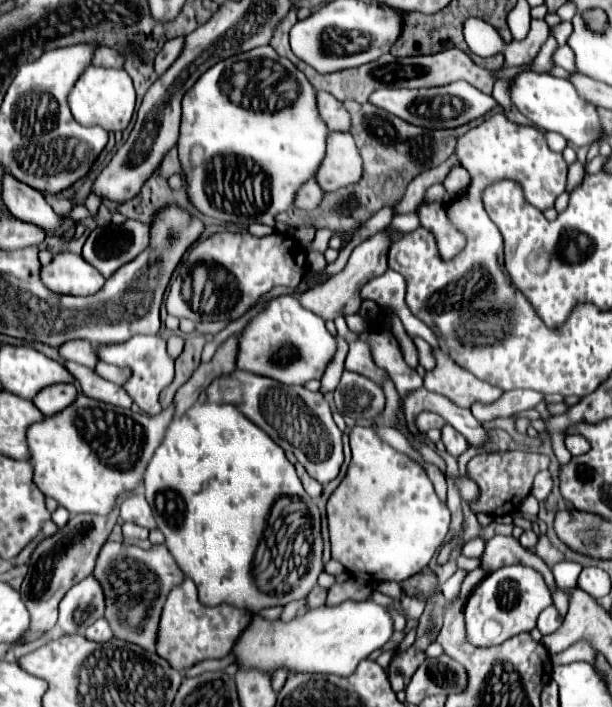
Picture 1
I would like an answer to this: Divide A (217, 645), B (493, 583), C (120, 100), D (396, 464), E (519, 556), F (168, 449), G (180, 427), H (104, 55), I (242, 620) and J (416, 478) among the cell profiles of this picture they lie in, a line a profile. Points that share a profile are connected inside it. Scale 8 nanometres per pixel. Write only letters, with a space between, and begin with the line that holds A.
A I
B
C
D J
E
F G
H

